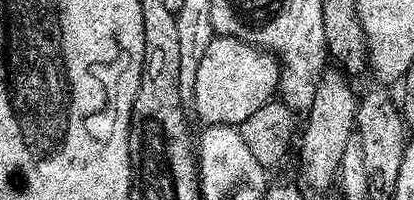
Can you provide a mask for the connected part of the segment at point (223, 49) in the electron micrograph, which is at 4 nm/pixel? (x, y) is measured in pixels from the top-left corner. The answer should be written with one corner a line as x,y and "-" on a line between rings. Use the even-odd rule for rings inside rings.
213,36
210,47
206,47
206,55
202,55
202,63
198,63
198,75
194,75
194,95
190,102
191,108
196,108
196,113
207,125
233,125
238,127
258,107
267,101
273,100
280,84
280,63
267,49
257,49
256,46
240,41
236,37

